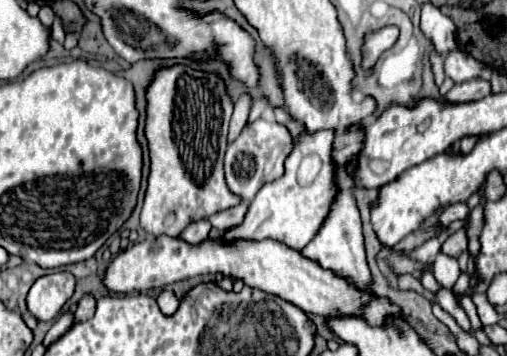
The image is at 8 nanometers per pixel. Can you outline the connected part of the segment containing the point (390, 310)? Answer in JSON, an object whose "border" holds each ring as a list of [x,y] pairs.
{"border":[[[147,237],[141,243],[129,245],[121,251],[105,269],[103,287],[109,293],[133,293],[149,291],[153,287],[165,287],[169,283],[189,279],[195,275],[233,275],[245,281],[249,287],[279,295],[281,299],[297,305],[305,313],[315,315],[365,315],[371,325],[383,325],[387,317],[401,317],[399,307],[391,305],[387,299],[377,295],[363,295],[355,287],[347,287],[343,279],[335,279],[331,271],[323,271],[317,263],[303,259],[299,251],[283,247],[271,239],[265,241],[243,241],[243,243],[219,243],[213,239],[201,241],[197,245],[187,245],[177,237]]]}

